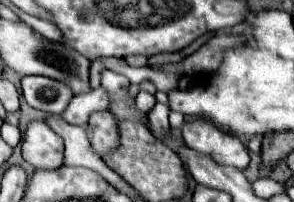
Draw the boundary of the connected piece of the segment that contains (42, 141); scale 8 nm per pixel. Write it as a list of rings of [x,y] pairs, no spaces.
[[[30,121],[22,141],[22,157],[36,169],[56,169],[64,161],[64,141],[44,121]]]

